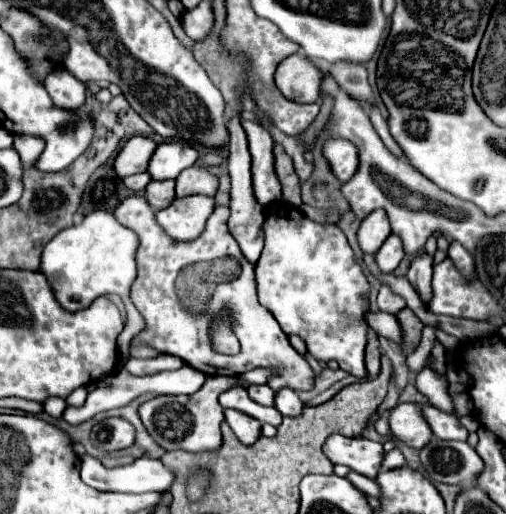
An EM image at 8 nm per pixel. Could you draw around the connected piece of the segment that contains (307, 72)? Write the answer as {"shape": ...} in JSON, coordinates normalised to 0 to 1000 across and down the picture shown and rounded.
{"shape":[[[589,103],[565,111],[542,142],[549,177],[581,200],[625,200],[632,193],[632,154],[636,142]]]}

